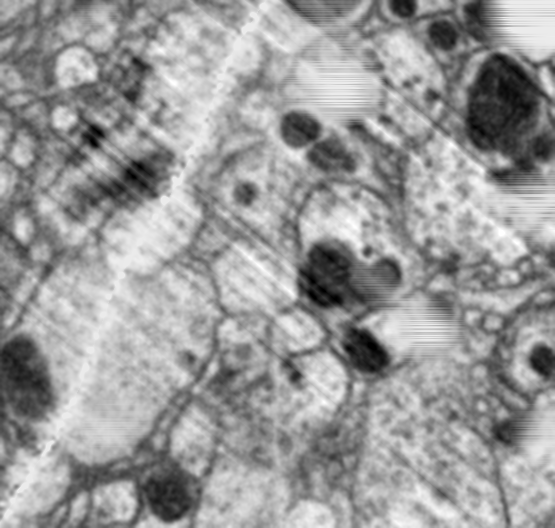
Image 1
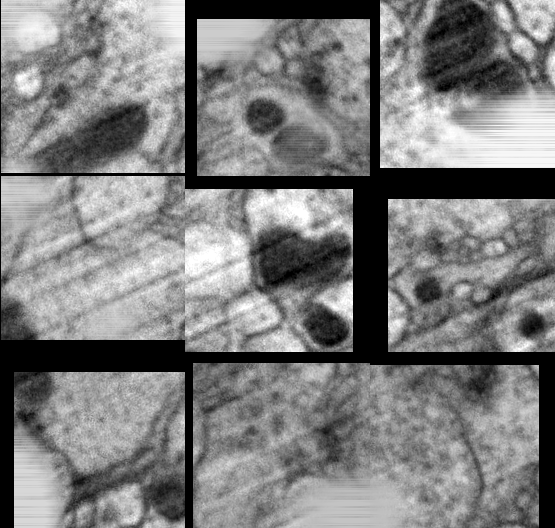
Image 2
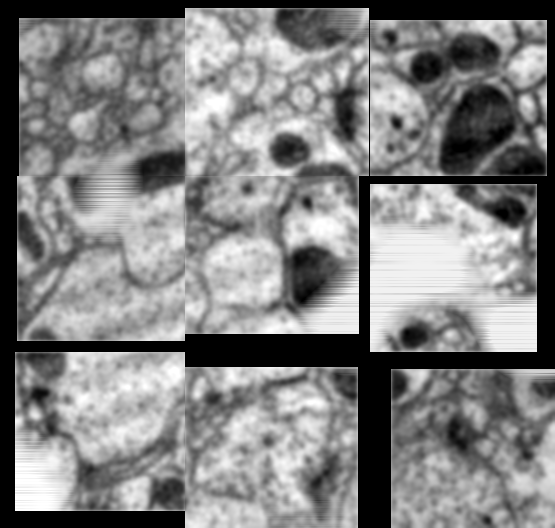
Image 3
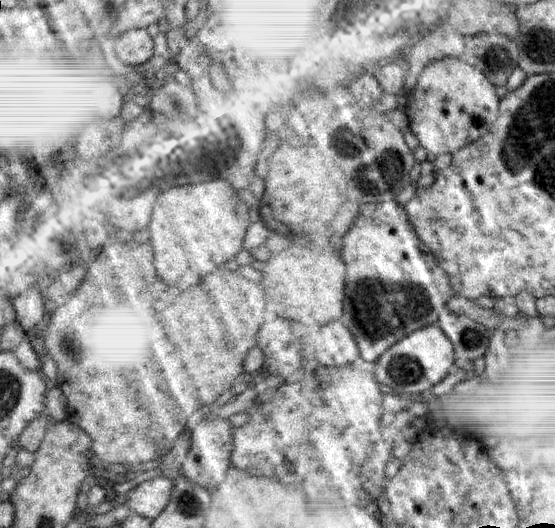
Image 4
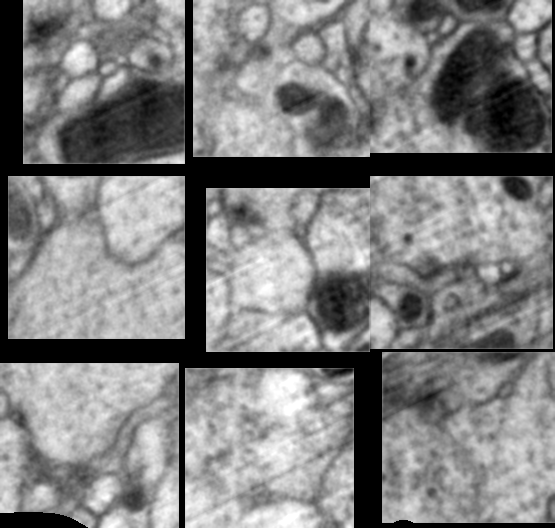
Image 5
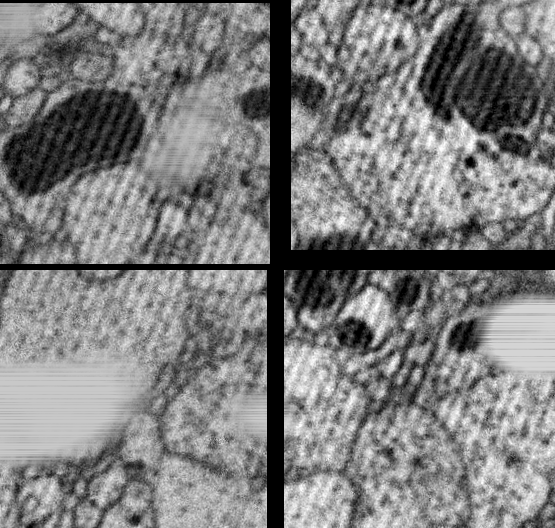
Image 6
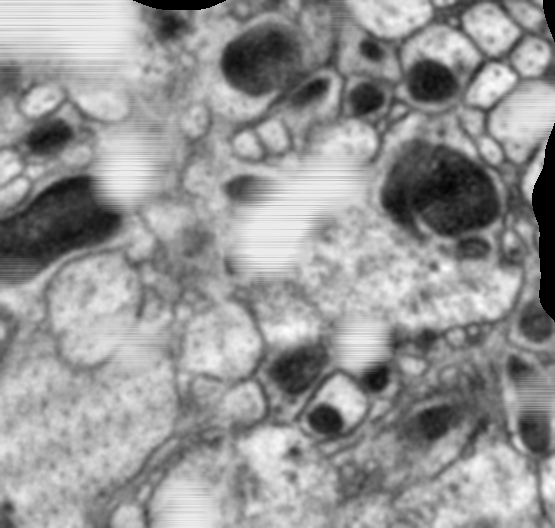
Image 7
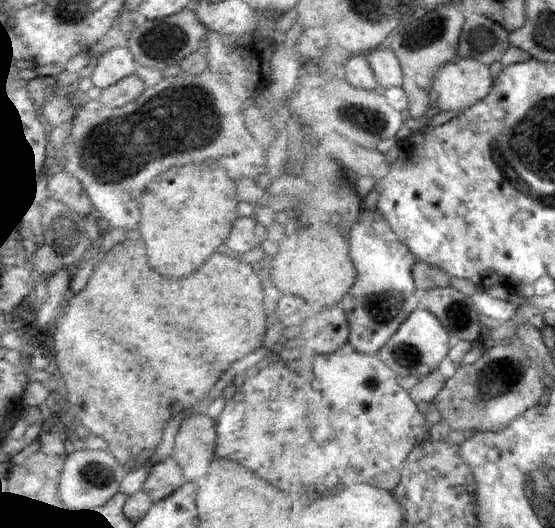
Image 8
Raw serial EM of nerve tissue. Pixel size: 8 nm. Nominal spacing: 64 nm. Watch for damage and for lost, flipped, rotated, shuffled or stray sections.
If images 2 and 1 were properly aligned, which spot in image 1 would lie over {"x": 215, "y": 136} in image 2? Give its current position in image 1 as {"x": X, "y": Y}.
{"x": 247, "y": 145}

